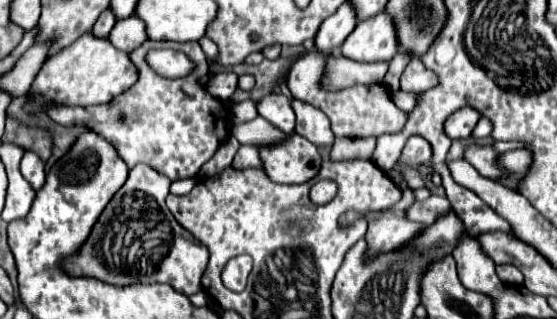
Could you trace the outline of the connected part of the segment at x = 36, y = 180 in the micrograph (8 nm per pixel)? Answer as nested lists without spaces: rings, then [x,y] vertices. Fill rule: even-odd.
[[[27,150],[23,160],[21,160],[21,174],[33,186],[33,190],[39,190],[45,182],[45,164],[43,164],[43,160],[35,152]]]

